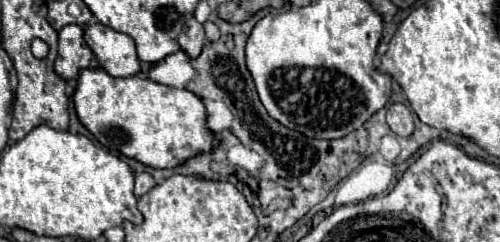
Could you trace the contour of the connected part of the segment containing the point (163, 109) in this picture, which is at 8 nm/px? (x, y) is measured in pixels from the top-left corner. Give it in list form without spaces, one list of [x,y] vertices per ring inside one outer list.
[[[84,69],[78,77],[74,107],[82,125],[110,151],[122,153],[154,169],[174,169],[186,159],[210,153],[220,145],[206,127],[206,107],[188,89],[174,89],[152,79],[116,79],[104,69]]]

